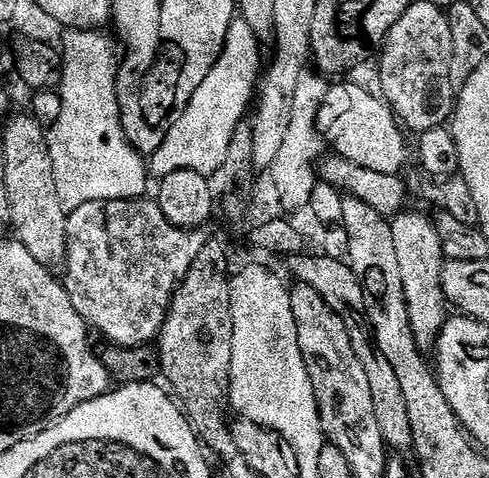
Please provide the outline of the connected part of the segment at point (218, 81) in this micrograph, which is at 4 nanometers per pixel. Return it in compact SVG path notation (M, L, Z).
M238 16L233 19L231 28L227 32L225 47L221 55L215 60L211 72L207 72L207 80L195 88L195 96L181 109L180 114L173 119L171 128L159 148L154 151L147 162L147 169L154 179L160 180L171 176L171 172L186 170L199 172L206 176L216 175L217 169L223 164L227 156L227 144L231 144L231 136L235 136L235 128L246 117L245 109L250 109L255 95L259 90L259 79L263 73L263 58L261 62L262 43L257 41L257 33L247 24L245 19Z

